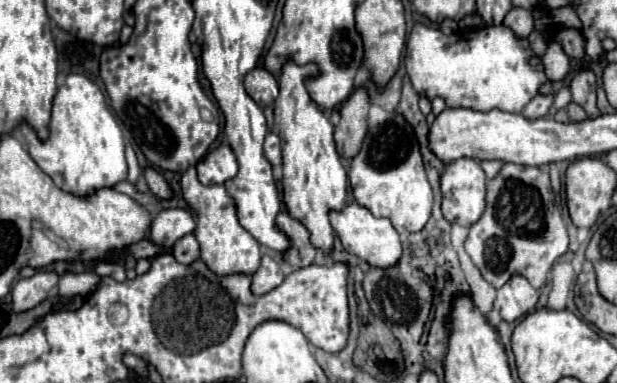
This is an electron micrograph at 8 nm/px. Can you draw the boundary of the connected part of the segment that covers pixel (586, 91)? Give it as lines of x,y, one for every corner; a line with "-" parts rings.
589,68
577,72
569,88
573,94
573,102
581,104
589,116
599,116
599,110
595,106
595,74

